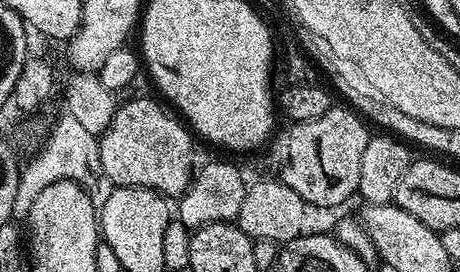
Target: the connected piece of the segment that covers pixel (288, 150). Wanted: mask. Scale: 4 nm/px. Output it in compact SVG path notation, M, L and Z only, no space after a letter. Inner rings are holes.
M334 106L323 118L299 120L290 123L286 132L278 131L268 145L276 179L291 186L312 207L337 208L356 197L363 152L371 135L370 125L362 120L351 109Z

